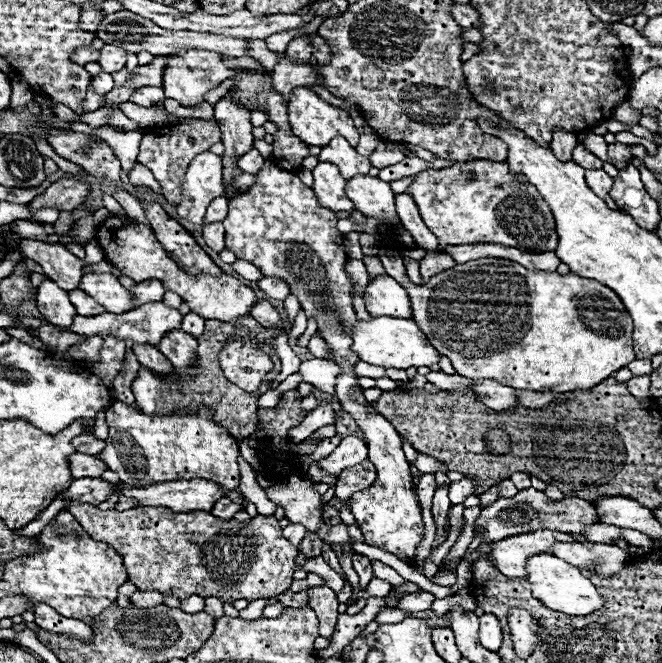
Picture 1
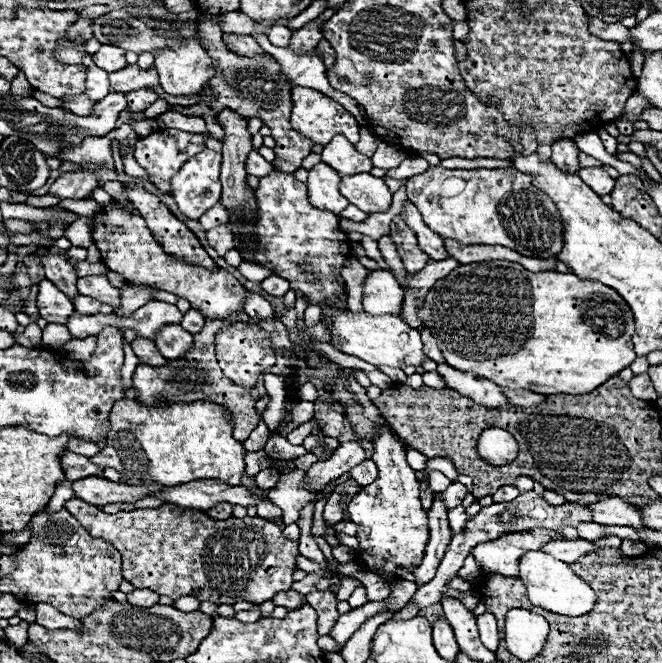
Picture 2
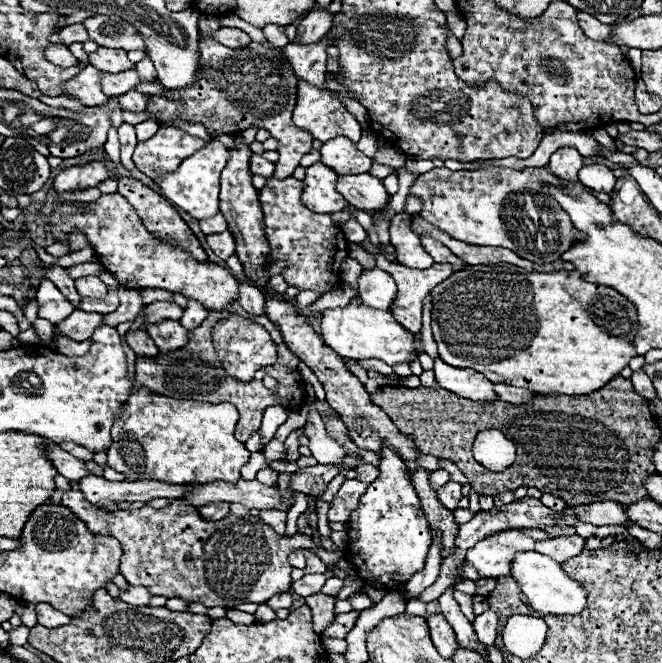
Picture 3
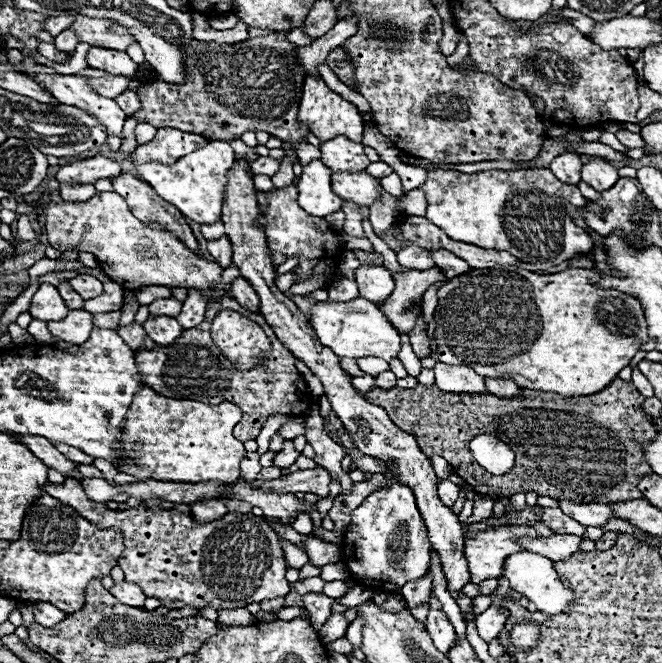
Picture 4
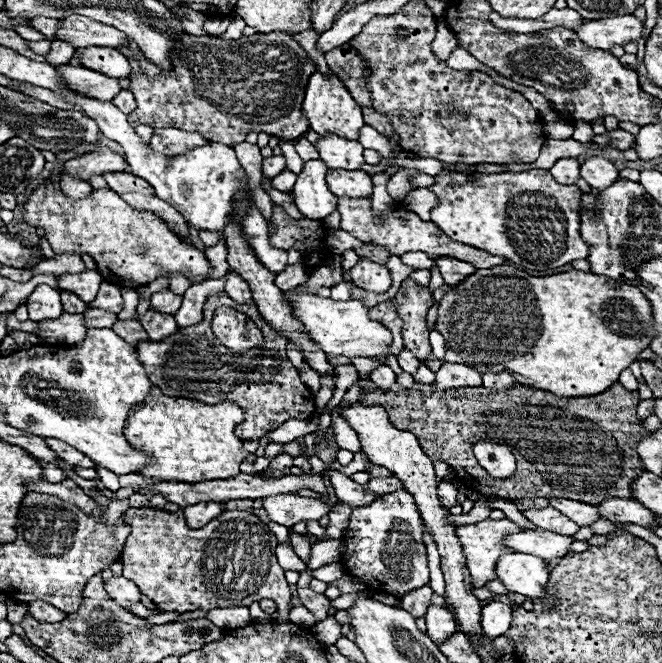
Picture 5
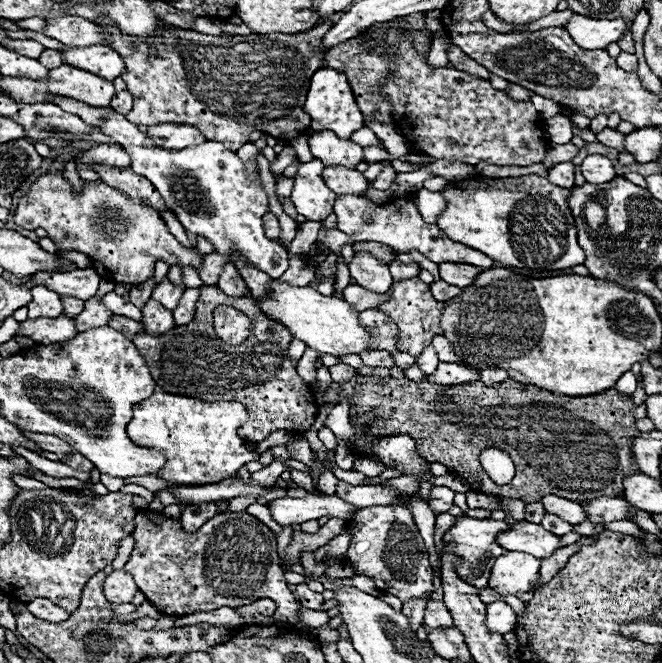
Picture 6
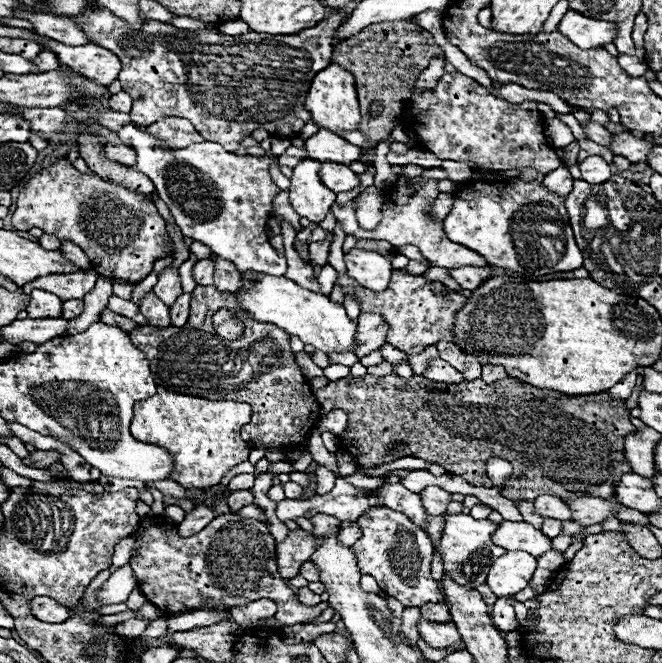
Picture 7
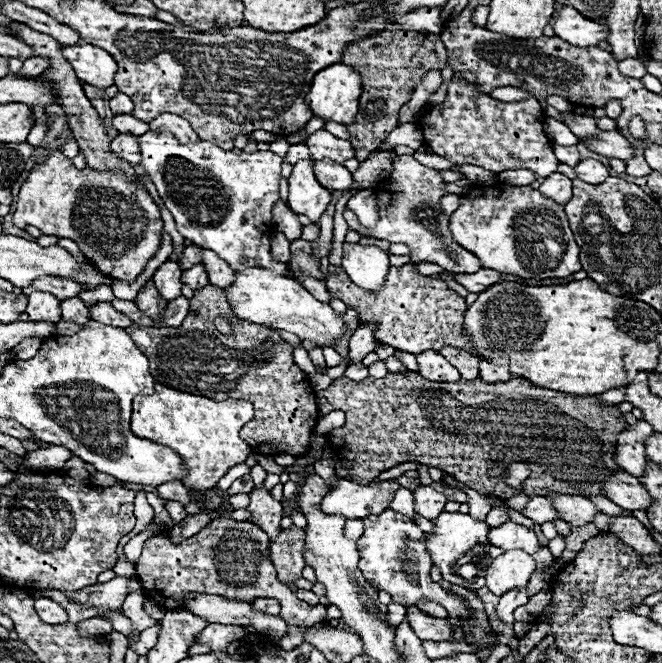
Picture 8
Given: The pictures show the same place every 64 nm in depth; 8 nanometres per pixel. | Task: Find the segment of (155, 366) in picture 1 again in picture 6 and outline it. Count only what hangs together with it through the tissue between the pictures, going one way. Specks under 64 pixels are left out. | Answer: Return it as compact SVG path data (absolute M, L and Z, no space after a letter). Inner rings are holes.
M112 316L112 318L108 320L108 324L110 324L112 328L116 328L116 330L120 330L122 334L126 334L128 338L132 338L134 334L138 334L138 332L144 330L144 326L142 326L140 322L130 320L130 318L124 318L124 316Z

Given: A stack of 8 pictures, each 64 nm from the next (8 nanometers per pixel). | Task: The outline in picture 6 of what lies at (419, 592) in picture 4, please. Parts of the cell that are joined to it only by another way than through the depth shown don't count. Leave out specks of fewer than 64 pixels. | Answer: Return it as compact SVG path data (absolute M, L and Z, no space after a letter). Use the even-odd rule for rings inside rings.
M416 600L416 602L404 602L404 616L410 620L410 630L416 632L422 624L422 618L424 618L424 608L426 608L426 602L428 600Z

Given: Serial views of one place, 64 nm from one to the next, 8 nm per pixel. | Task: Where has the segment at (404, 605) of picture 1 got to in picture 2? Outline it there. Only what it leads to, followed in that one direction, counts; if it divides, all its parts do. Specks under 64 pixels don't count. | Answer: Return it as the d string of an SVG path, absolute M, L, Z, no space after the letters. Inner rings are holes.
M530 490L526 494L520 494L512 502L500 502L500 504L486 506L474 518L470 518L466 522L466 526L456 536L452 536L452 542L448 544L448 550L446 550L446 554L444 554L444 558L438 566L436 578L432 582L428 582L428 586L418 588L410 602L416 602L420 608L426 608L430 604L440 602L442 594L448 590L448 582L458 576L458 570L462 568L464 558L468 556L470 548L480 544L480 542L488 542L488 538L500 538L500 534L508 534L508 530L534 530L536 526L548 526L548 530L560 530L564 526L574 526L576 528L580 522L590 522L590 520L592 520L592 512L586 506L566 502L564 506L554 508L542 496L538 496L534 490Z

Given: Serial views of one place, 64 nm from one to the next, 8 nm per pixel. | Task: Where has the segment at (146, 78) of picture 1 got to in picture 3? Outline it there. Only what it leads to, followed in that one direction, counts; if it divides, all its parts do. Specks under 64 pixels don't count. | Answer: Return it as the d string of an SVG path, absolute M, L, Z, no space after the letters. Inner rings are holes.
M136 70L120 72L120 74L110 74L110 72L100 72L100 84L104 94L108 96L120 96L128 90L132 90L140 82Z

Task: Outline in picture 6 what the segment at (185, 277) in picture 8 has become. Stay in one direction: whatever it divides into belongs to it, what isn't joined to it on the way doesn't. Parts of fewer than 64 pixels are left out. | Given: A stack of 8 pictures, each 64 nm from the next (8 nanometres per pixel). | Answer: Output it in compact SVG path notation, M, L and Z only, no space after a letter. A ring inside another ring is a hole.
M216 252L214 254L206 254L202 258L202 268L198 268L198 274L200 274L202 282L214 286L218 282L218 276L220 276L220 270L222 270L224 262L226 262L226 258L216 254Z

